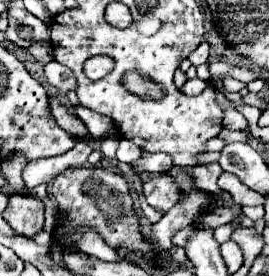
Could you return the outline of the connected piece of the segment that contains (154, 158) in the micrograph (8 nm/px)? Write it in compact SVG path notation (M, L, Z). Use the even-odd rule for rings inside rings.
M142 153L140 159L130 163L134 173L144 173L144 171L156 171L164 173L166 169L172 167L172 157L168 153Z

